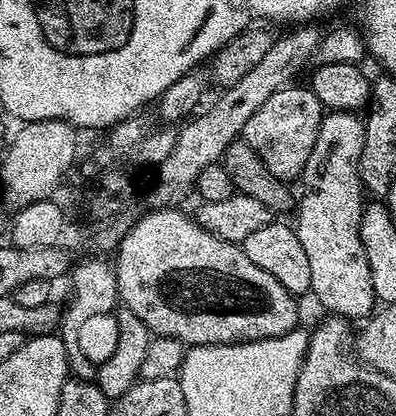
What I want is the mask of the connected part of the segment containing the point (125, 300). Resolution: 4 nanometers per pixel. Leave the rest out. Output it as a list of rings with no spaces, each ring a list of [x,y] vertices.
[[[183,208],[148,209],[148,214],[120,239],[117,253],[114,255],[116,258],[113,258],[113,269],[119,289],[119,302],[126,309],[133,311],[136,316],[141,316],[143,323],[151,329],[152,335],[160,338],[176,338],[181,340],[184,347],[187,348],[193,346],[228,346],[234,342],[252,342],[258,338],[276,338],[282,334],[288,334],[290,330],[294,330],[300,325],[299,306],[295,303],[298,302],[296,295],[288,292],[281,284],[277,284],[277,280],[273,280],[273,276],[269,276],[269,272],[265,272],[265,268],[257,268],[257,264],[253,264],[253,260],[249,260],[249,256],[245,256],[242,245],[226,242],[217,236],[213,236],[205,228],[201,228],[190,213],[186,214],[185,211],[179,209]]]

